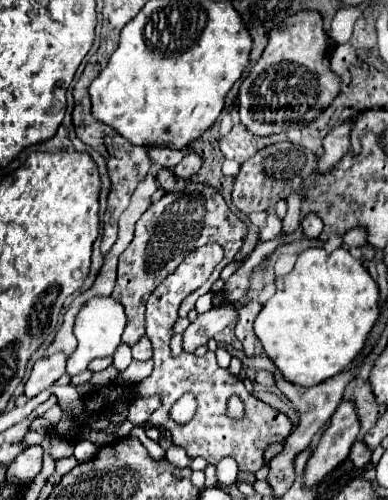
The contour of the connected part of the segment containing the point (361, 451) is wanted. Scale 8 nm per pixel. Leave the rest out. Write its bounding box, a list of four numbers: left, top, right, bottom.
[350,441,370,469]

